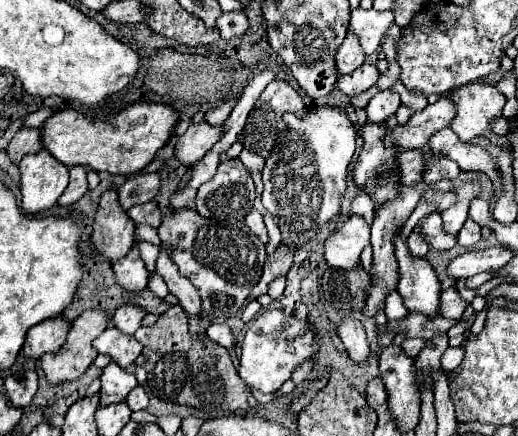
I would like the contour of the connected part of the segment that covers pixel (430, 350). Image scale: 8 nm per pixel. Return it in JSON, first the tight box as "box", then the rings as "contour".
{"box":[413,334,449,390],"contour":[[[437,334],[431,340],[425,342],[425,348],[419,352],[419,356],[413,360],[413,372],[417,376],[417,390],[423,388],[433,388],[433,372],[441,370],[441,356],[449,348],[449,336],[447,334]]]}

